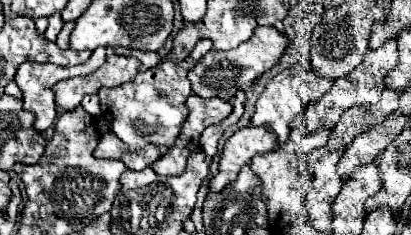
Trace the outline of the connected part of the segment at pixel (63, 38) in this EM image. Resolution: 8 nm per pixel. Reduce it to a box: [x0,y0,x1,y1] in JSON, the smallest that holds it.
[56,22,75,50]

